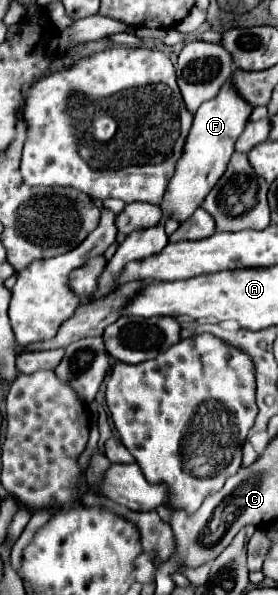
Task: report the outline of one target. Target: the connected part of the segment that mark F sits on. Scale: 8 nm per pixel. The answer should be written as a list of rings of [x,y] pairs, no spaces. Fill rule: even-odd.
[[[225,82],[221,92],[213,100],[207,100],[199,106],[199,110],[193,116],[191,132],[187,134],[187,140],[183,146],[183,156],[179,158],[175,166],[175,174],[171,176],[165,188],[163,200],[159,204],[163,214],[167,214],[177,222],[185,222],[201,206],[205,196],[211,192],[213,184],[223,176],[227,162],[235,152],[233,148],[235,140],[243,132],[251,110],[253,108],[239,98],[231,82]]]

